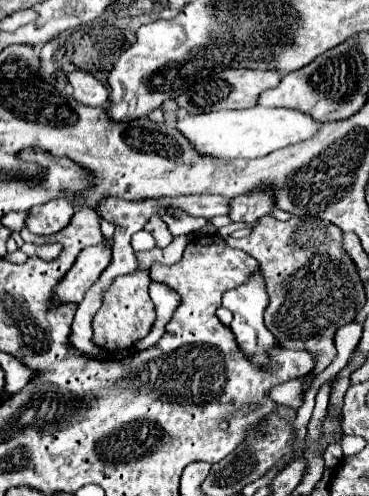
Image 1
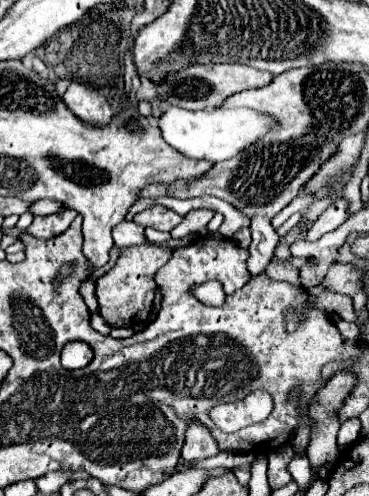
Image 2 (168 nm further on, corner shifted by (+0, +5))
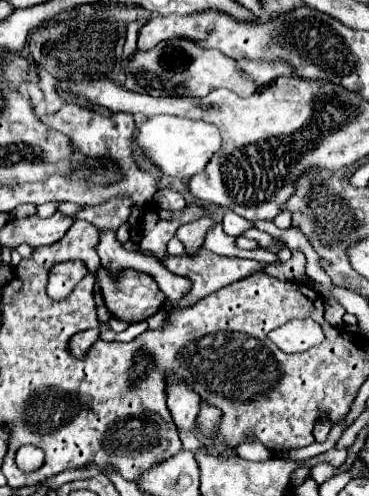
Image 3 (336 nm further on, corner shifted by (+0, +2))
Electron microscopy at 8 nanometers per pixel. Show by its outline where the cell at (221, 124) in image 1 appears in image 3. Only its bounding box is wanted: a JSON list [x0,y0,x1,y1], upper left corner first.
[138,115,222,179]

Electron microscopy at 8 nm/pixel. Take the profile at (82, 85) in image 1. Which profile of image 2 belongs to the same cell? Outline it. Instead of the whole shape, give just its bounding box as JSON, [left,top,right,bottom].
[62,82,114,128]

